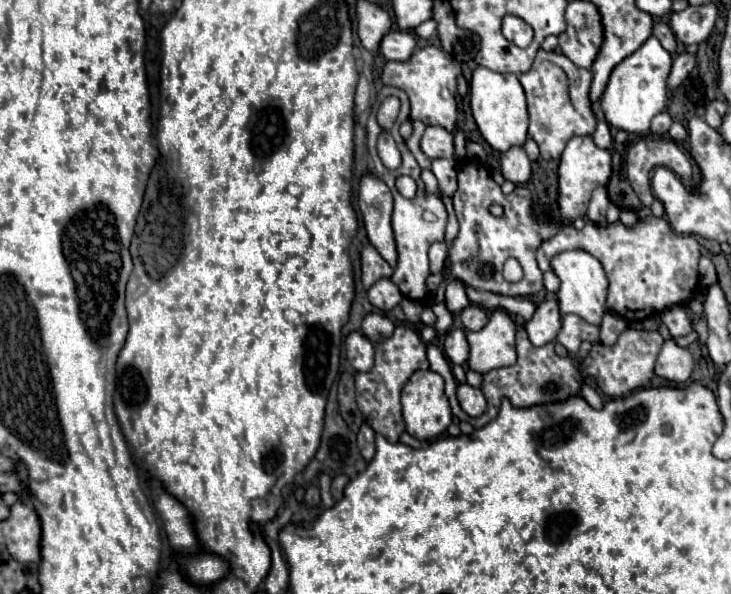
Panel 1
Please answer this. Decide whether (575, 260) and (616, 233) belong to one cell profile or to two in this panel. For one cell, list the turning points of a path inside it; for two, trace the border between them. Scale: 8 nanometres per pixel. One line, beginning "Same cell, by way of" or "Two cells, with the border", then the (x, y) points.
Two cells, with the border (553, 271), (552, 259), (559, 253), (568, 250), (581, 250), (597, 258), (602, 263), (604, 272), (609, 280), (606, 300), (607, 311)

